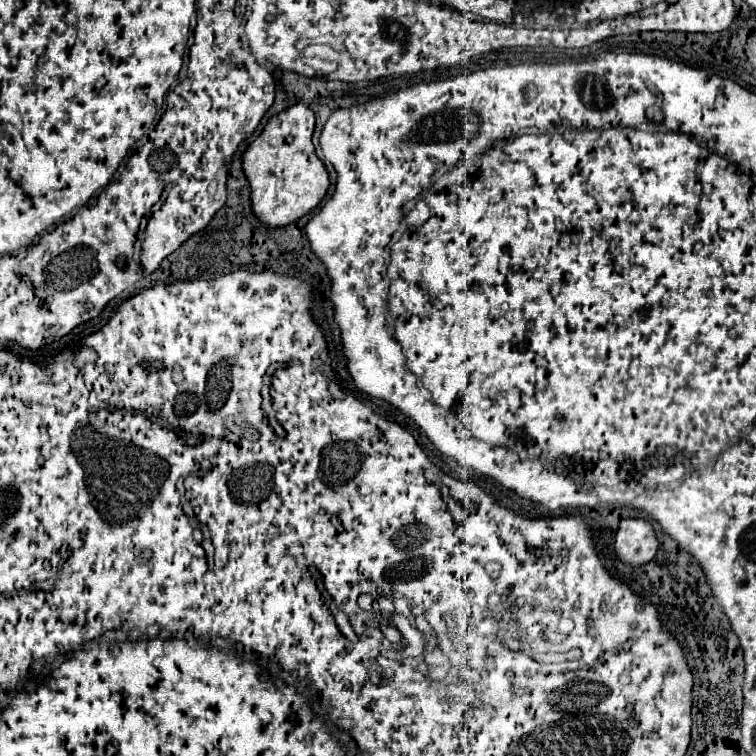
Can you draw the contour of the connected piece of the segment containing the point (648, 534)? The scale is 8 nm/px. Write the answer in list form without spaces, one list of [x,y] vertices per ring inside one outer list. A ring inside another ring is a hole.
[[[626,518],[616,532],[616,554],[630,566],[646,564],[658,550],[658,538],[644,518]]]

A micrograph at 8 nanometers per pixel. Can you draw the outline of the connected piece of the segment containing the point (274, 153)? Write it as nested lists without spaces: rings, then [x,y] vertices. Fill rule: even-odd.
[[[298,102],[272,116],[262,134],[248,146],[242,156],[244,174],[252,188],[252,210],[268,226],[282,228],[314,210],[330,186],[328,172],[314,152],[312,144],[314,112]],[[286,136],[294,136],[288,144]]]

